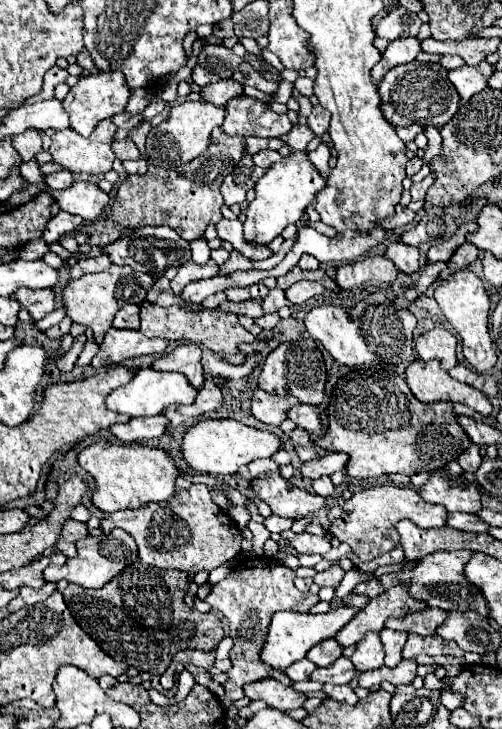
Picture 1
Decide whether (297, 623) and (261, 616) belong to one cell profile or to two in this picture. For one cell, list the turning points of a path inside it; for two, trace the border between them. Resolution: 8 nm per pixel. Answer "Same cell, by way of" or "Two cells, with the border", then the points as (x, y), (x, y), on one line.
Two cells, with the border (274, 669), (266, 662), (263, 662), (259, 654), (267, 637), (271, 618), (275, 615), (275, 612), (280, 611), (309, 613)

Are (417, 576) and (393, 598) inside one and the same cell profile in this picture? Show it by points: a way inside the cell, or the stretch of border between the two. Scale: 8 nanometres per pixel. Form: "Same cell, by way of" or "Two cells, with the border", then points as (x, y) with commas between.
Two cells, with the border (384, 590), (388, 590), (389, 588), (395, 587), (399, 584), (407, 584), (409, 596), (412, 596), (413, 600), (423, 601), (428, 607)

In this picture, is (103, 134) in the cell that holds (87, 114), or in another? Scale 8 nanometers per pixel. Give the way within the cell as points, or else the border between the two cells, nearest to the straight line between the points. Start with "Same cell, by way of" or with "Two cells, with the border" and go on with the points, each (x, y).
Two cells, with the border (69, 127), (77, 132), (77, 134), (89, 137), (101, 120), (111, 119)

